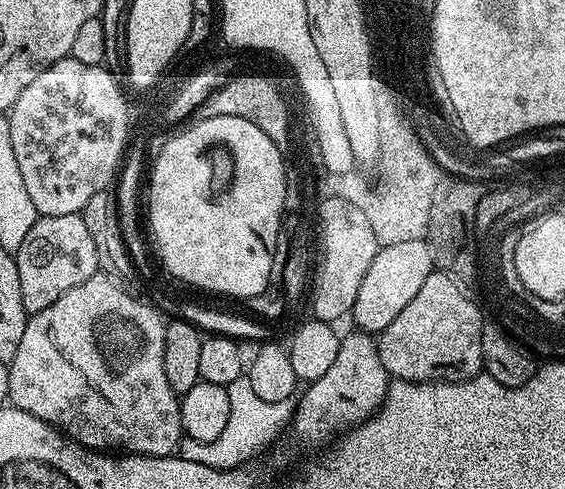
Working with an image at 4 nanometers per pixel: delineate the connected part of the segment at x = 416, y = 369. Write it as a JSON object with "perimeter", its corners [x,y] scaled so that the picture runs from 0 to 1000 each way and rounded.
{"perimeter":[[[768,556],[761,564],[754,564],[754,581],[747,581],[747,589],[733,603],[733,613],[726,613],[726,622],[719,622],[719,630],[712,630],[712,638],[704,638],[704,646],[697,646],[697,654],[690,654],[690,663],[683,663],[683,671],[673,677],[665,691],[665,710],[669,712],[669,728],[676,736],[676,744],[683,753],[683,761],[696,773],[712,781],[823,781],[828,773],[835,773],[841,765],[857,757],[857,738],[853,736],[853,671],[860,663],[860,650],[850,644],[850,634],[842,628],[842,618],[835,609],[827,609],[823,587],[816,583],[800,562],[784,556]]]}

